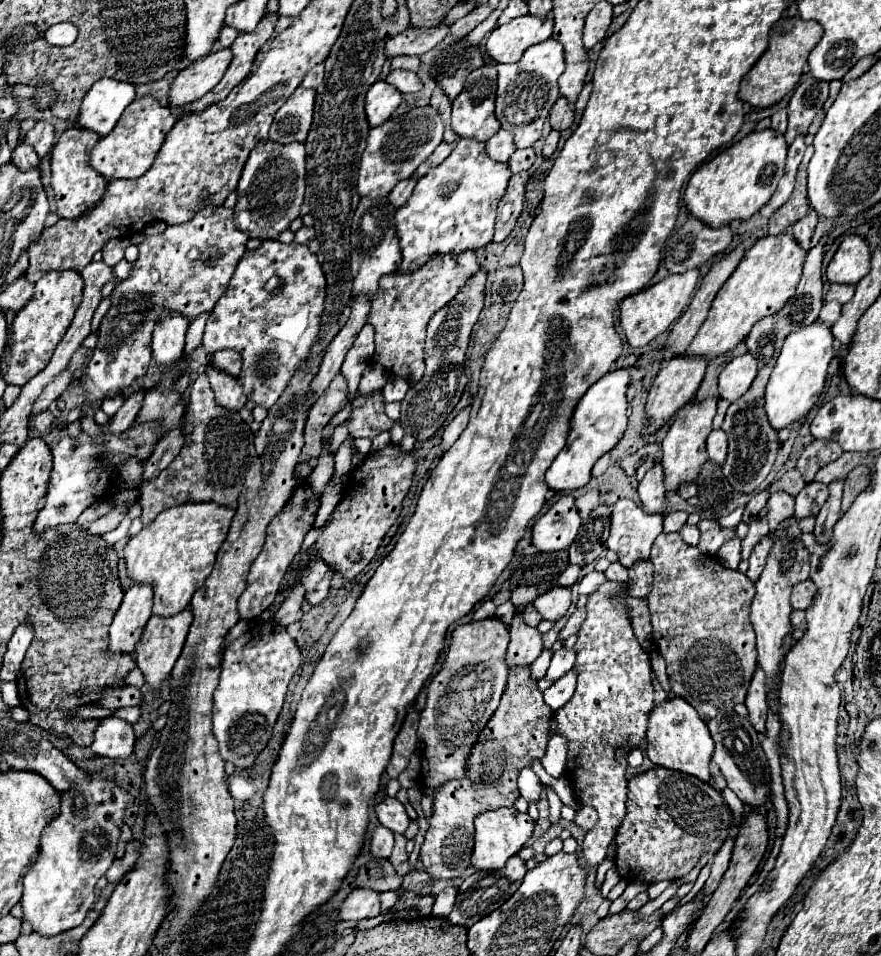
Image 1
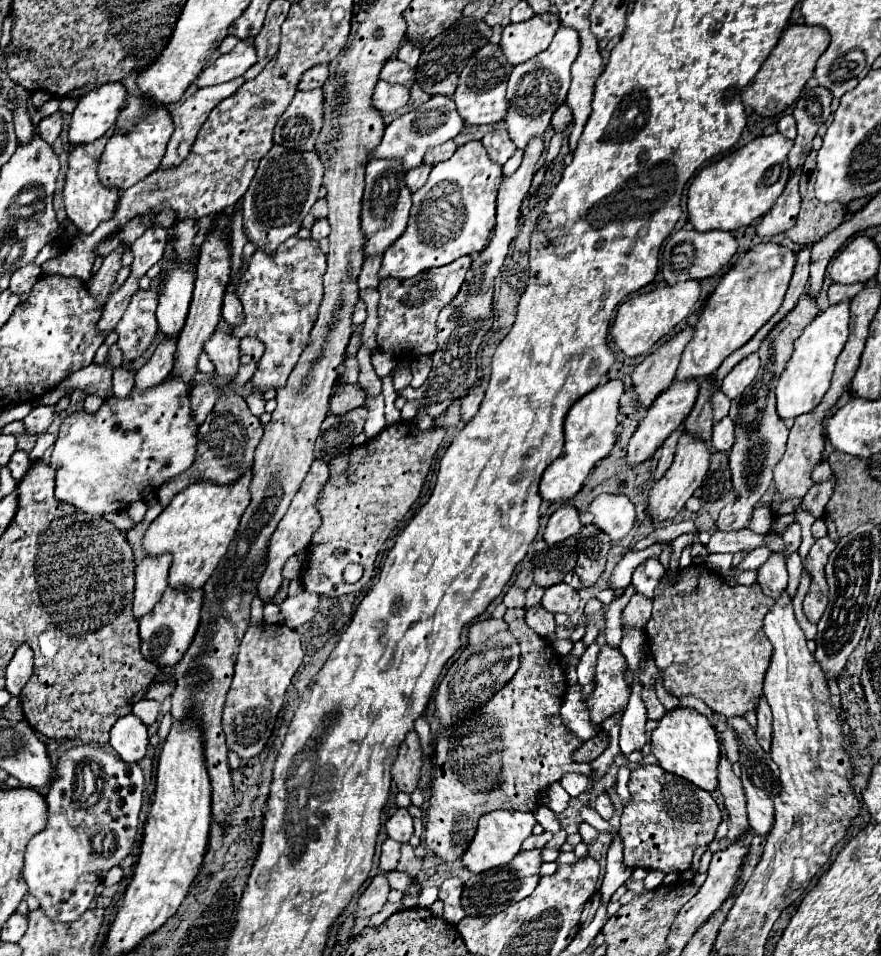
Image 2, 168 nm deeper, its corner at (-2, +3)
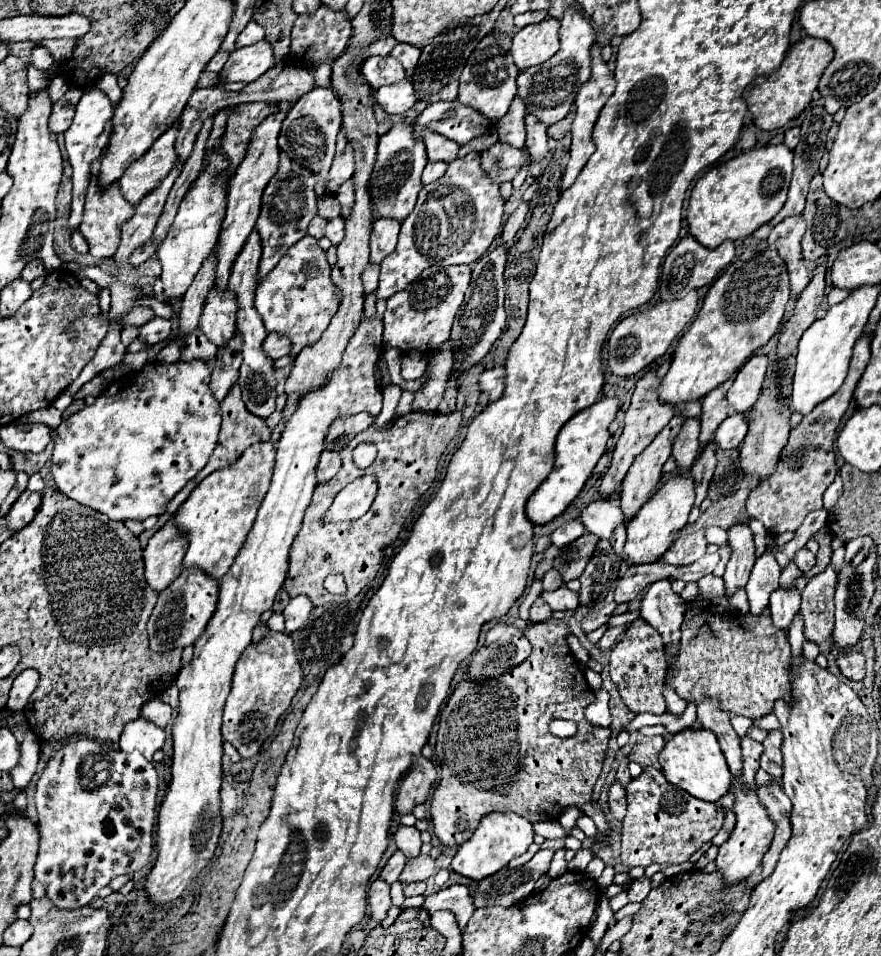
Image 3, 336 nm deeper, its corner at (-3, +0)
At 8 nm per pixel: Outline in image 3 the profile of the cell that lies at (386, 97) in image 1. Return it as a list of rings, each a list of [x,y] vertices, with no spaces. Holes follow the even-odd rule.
[[[401,79],[393,85],[385,85],[385,87],[377,89],[375,99],[383,107],[383,111],[387,111],[389,115],[401,115],[401,113],[409,111],[413,107],[413,103],[417,101],[411,79]]]

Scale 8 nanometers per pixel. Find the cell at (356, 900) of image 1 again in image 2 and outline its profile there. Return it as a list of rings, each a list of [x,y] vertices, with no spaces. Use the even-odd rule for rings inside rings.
[[[378,874],[372,878],[370,886],[362,892],[362,896],[358,898],[358,904],[356,904],[356,916],[360,918],[368,918],[376,912],[382,910],[382,906],[386,904],[386,898],[388,898],[388,892],[390,892],[390,886],[388,886],[388,880],[384,874]]]

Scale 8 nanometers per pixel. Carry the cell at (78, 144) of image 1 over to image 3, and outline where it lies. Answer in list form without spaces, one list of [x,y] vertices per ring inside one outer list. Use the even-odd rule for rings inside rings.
[[[101,157],[95,161],[95,167],[91,167],[93,177],[91,177],[91,187],[87,191],[85,213],[83,213],[83,223],[81,223],[79,231],[89,243],[89,253],[95,259],[105,261],[105,259],[113,259],[113,255],[117,253],[117,247],[119,247],[119,241],[121,241],[121,227],[123,227],[125,221],[129,221],[133,217],[135,207],[125,201],[125,197],[121,195],[117,183],[113,183],[109,189],[99,189],[99,185],[97,185],[99,165],[101,165]]]

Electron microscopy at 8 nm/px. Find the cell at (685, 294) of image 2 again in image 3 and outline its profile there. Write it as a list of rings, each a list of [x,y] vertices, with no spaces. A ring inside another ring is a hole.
[[[689,291],[685,299],[677,299],[671,303],[655,303],[649,309],[631,313],[625,317],[611,333],[607,345],[609,345],[609,355],[607,355],[607,365],[613,375],[617,377],[633,377],[641,373],[647,365],[651,365],[655,359],[663,357],[669,345],[687,329],[687,325],[693,321],[697,313],[697,291]]]

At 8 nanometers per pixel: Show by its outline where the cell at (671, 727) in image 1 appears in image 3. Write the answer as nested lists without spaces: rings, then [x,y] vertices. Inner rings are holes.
[[[685,729],[681,733],[675,733],[659,753],[659,763],[671,785],[687,791],[701,801],[717,803],[723,795],[729,793],[733,783],[733,775],[725,763],[723,751],[715,735],[707,729]]]

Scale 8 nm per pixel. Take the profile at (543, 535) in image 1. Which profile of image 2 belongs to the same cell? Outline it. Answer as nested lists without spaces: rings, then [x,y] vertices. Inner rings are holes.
[[[562,504],[548,520],[546,530],[544,530],[544,540],[546,544],[556,544],[562,542],[574,534],[578,534],[582,528],[578,520],[578,510],[572,504]]]

